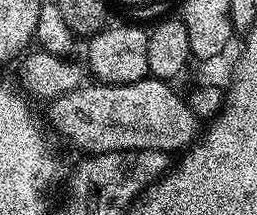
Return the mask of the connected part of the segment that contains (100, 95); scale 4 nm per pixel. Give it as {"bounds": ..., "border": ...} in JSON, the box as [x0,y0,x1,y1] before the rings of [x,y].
{"bounds":[54,77,200,156],"border":[[[147,77],[135,83],[116,85],[115,83],[91,82],[64,93],[56,100],[58,112],[54,115],[54,127],[62,139],[67,139],[78,151],[86,151],[87,156],[113,151],[131,151],[132,149],[156,149],[173,153],[189,148],[199,134],[200,123],[193,109],[185,98],[182,99],[173,91],[165,79]]]}

